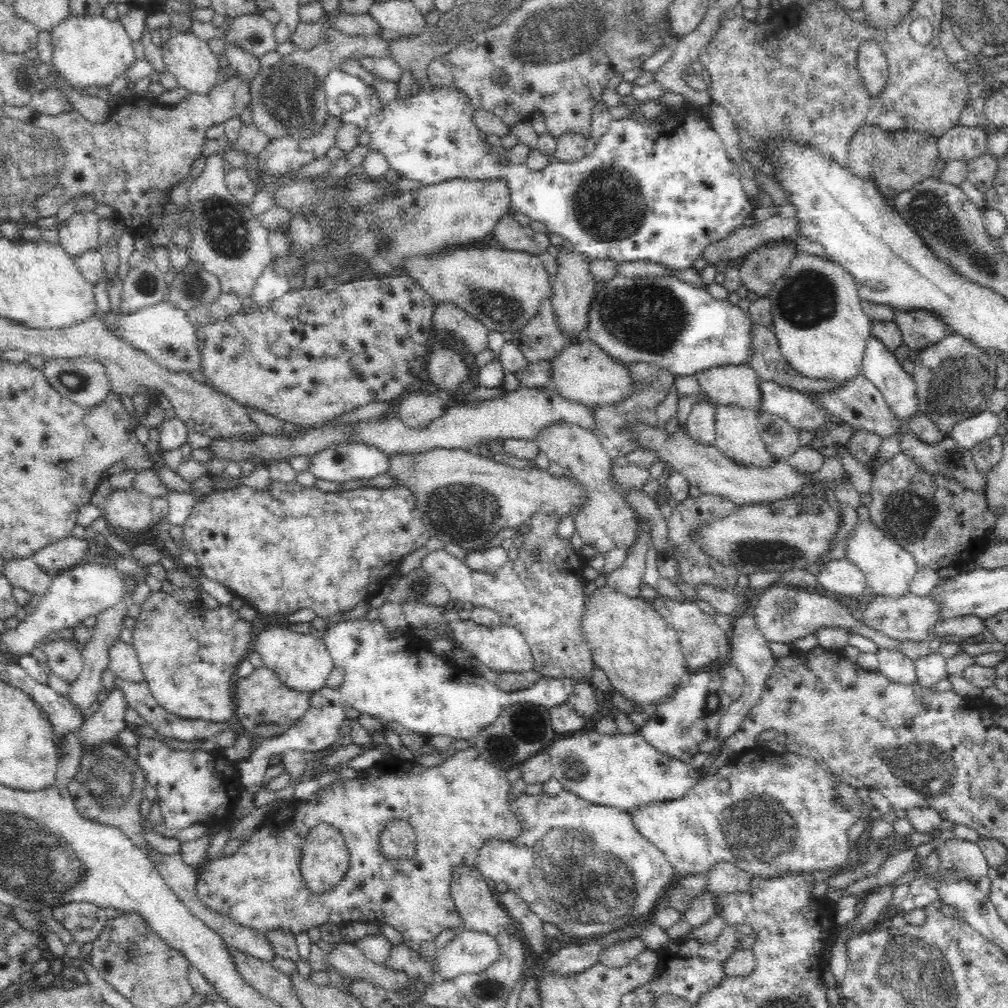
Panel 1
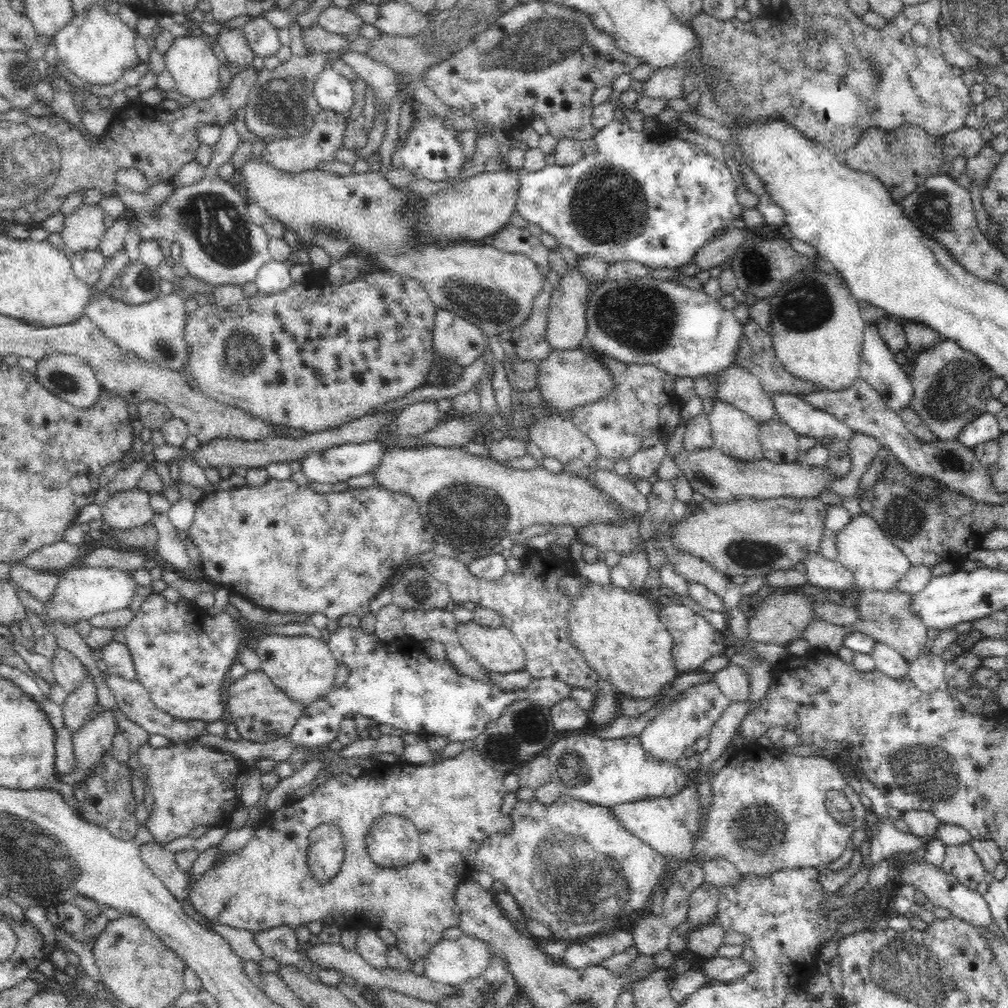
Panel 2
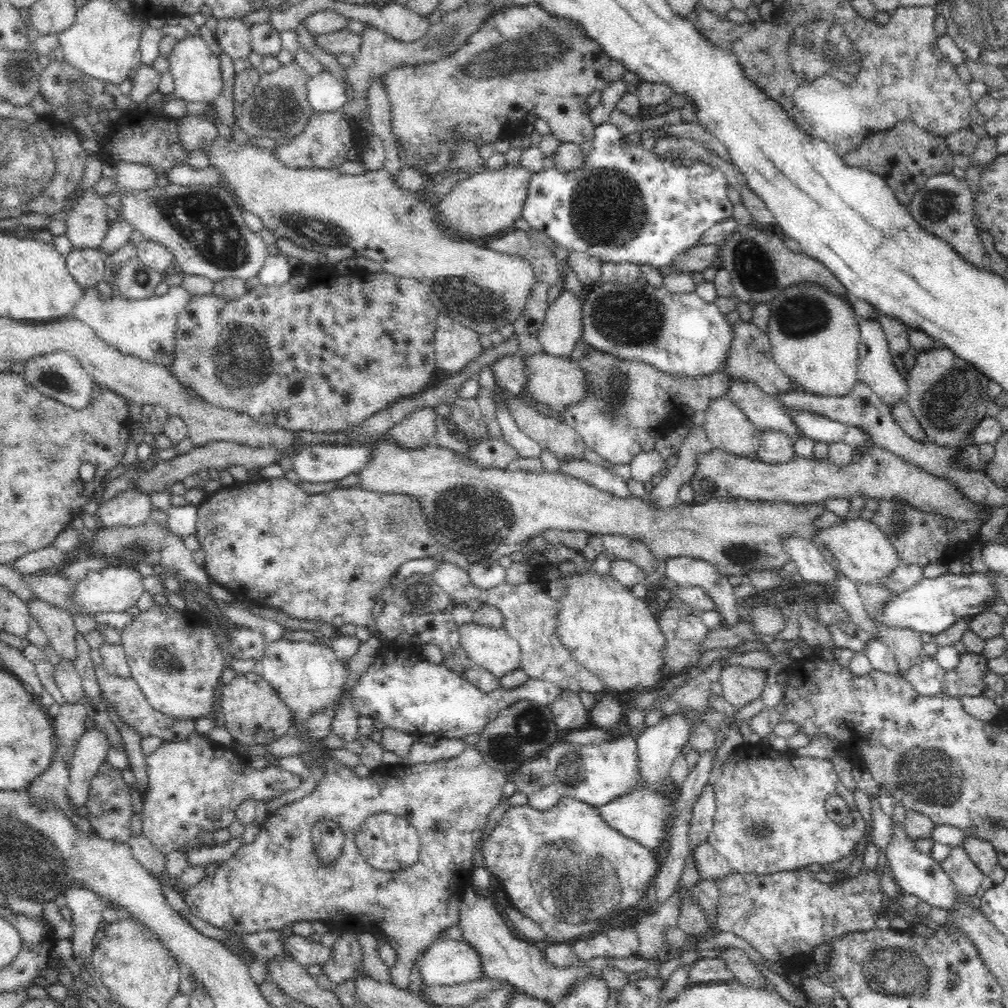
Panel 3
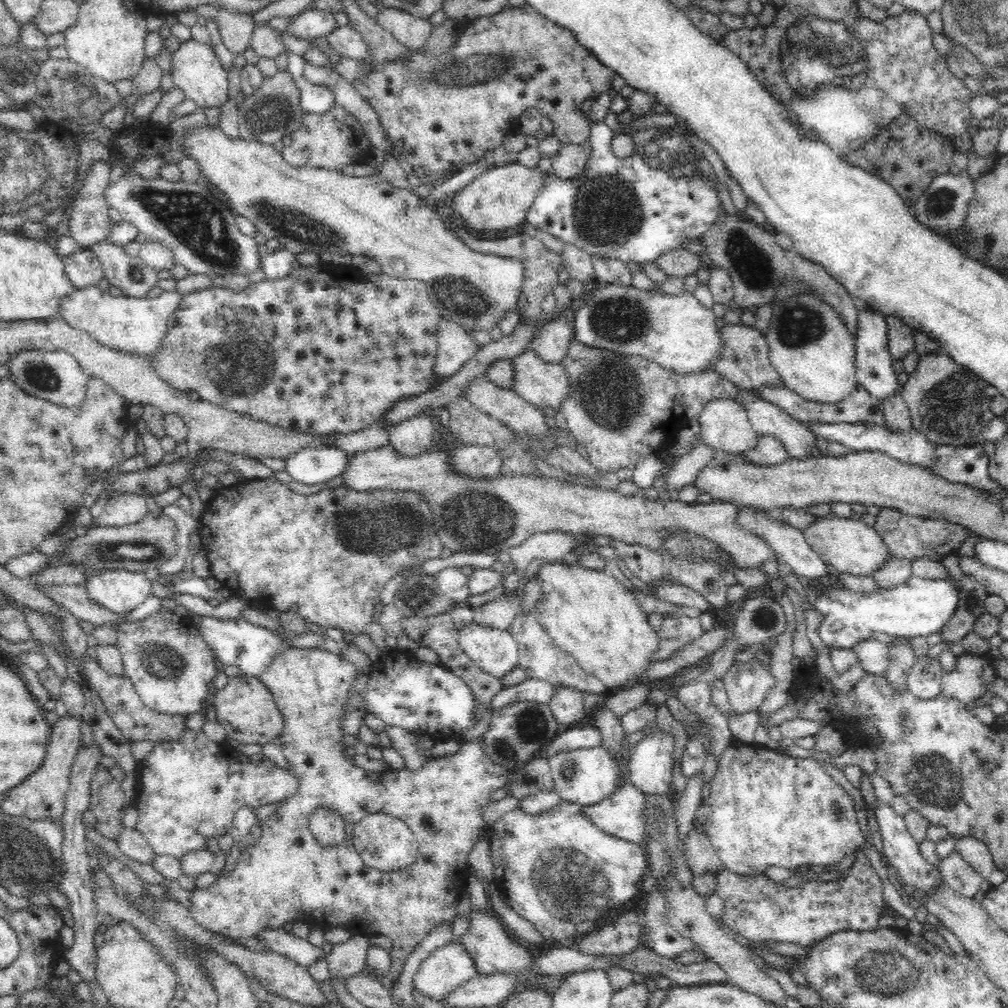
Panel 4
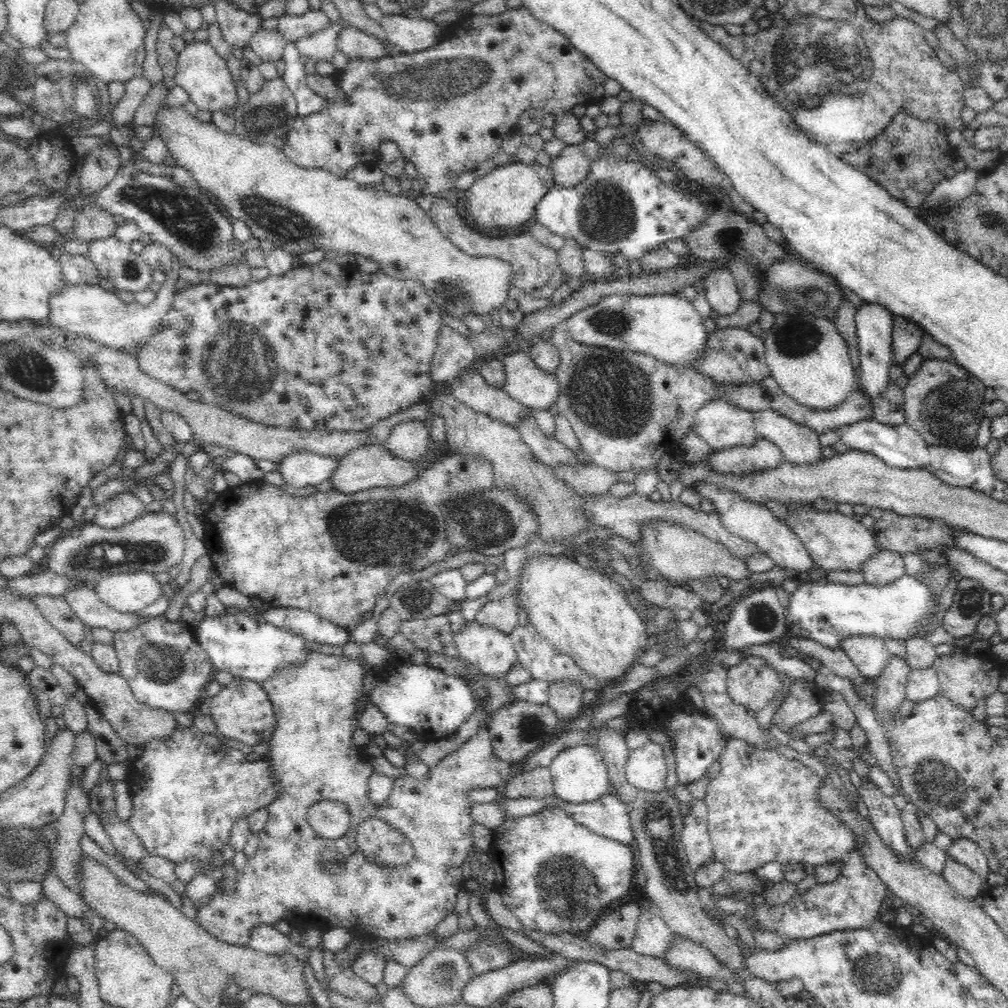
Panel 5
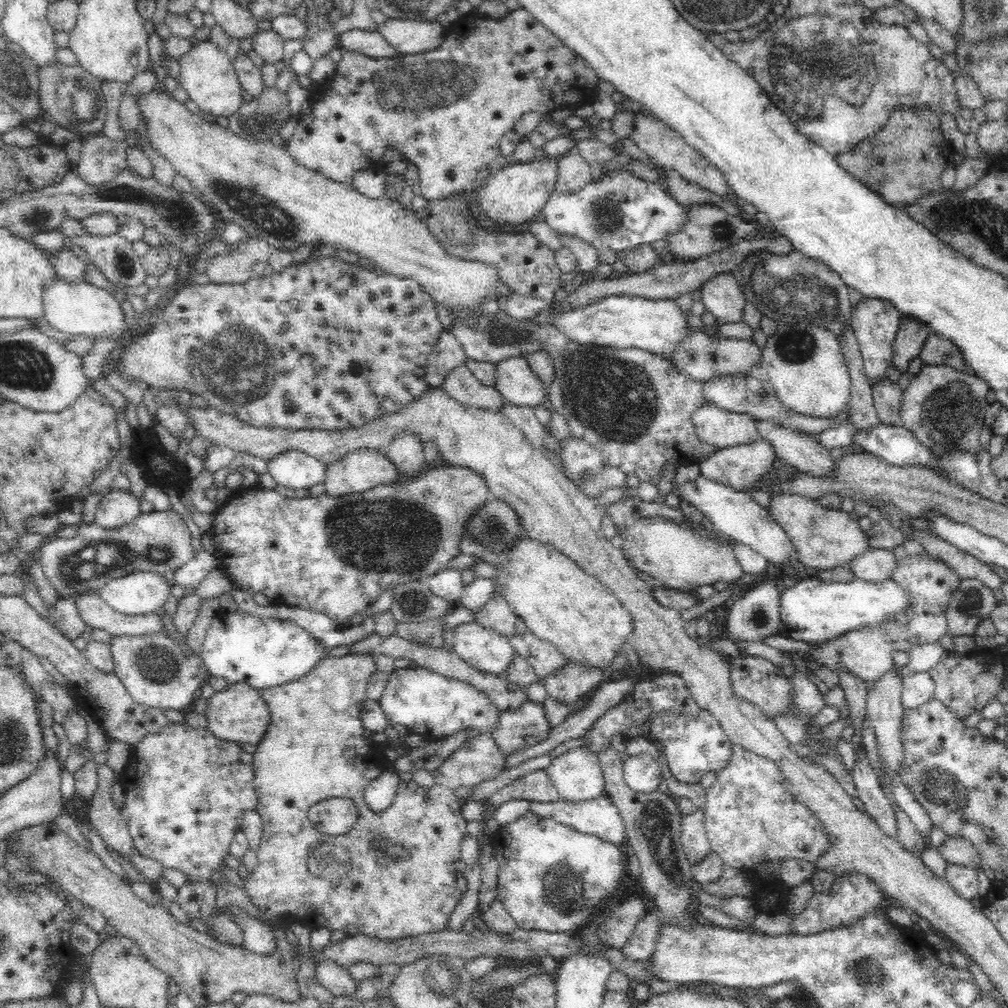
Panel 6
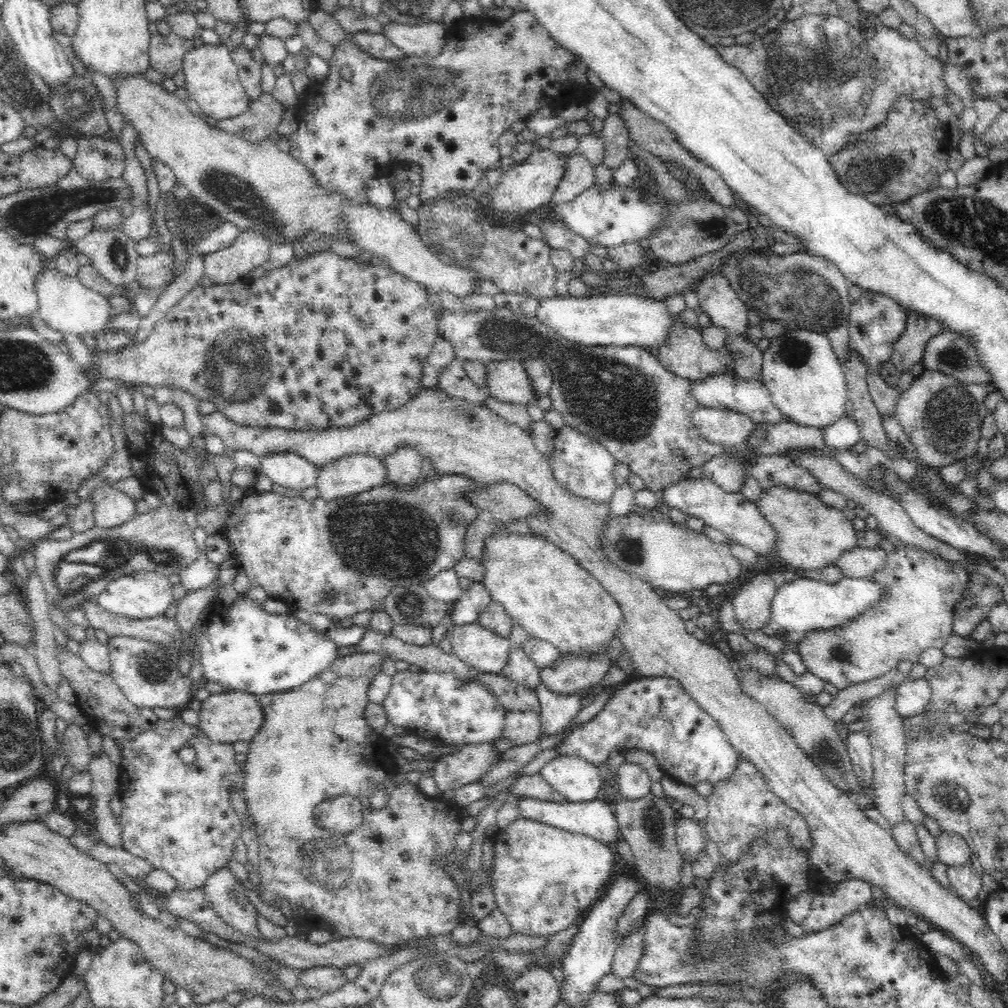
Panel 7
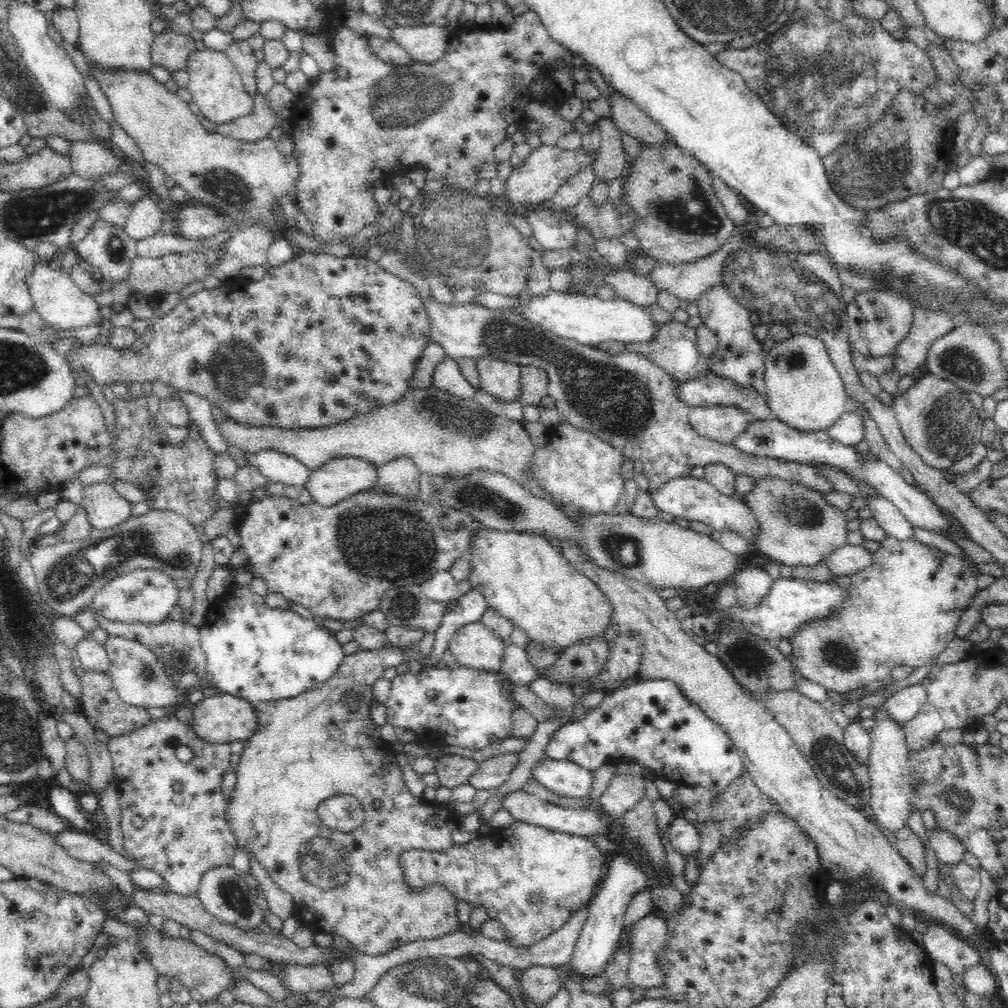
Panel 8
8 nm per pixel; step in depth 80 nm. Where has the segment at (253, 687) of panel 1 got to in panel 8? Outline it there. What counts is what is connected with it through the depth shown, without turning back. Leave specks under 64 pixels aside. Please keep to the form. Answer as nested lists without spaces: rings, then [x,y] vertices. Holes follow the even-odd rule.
[[[217,694],[203,698],[199,703],[191,706],[192,720],[189,725],[195,730],[200,740],[206,740],[212,744],[224,744],[235,740],[246,740],[254,734],[258,720],[250,700],[244,700],[242,696],[230,694]]]

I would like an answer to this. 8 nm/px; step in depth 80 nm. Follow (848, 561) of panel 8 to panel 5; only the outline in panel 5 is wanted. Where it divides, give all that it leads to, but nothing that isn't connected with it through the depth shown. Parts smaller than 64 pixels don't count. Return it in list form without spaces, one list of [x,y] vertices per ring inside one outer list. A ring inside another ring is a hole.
[[[883,549],[863,562],[861,571],[867,583],[873,585],[885,585],[907,574],[902,556]]]

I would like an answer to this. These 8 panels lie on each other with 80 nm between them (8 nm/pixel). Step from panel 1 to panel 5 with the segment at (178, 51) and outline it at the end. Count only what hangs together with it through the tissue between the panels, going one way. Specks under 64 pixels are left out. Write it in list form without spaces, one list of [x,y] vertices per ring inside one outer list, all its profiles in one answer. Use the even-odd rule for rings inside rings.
[[[192,41],[177,53],[177,72],[174,78],[175,84],[188,93],[189,100],[199,110],[216,112],[237,105],[236,83],[228,70],[227,61],[207,41]]]

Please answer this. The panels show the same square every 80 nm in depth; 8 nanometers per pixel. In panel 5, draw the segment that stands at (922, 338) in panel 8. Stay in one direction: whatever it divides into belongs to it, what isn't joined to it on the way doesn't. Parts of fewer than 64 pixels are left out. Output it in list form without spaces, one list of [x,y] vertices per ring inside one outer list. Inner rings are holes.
[[[894,315],[894,328],[892,330],[892,360],[893,364],[904,365],[904,362],[918,352],[924,330],[908,319]]]

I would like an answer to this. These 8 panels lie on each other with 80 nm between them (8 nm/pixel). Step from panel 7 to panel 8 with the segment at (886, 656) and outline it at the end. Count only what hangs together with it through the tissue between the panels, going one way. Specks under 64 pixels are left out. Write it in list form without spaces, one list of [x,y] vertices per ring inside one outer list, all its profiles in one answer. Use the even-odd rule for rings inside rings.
[[[887,535],[882,542],[880,542],[880,548],[872,554],[872,562],[865,566],[861,571],[856,571],[848,576],[832,577],[827,583],[854,586],[854,599],[850,599],[839,611],[836,611],[830,619],[816,619],[811,623],[803,624],[794,635],[791,636],[790,644],[792,649],[793,658],[795,658],[795,666],[797,671],[806,678],[806,680],[812,681],[820,686],[823,686],[826,691],[833,691],[840,694],[846,694],[849,691],[855,689],[862,689],[868,687],[875,681],[882,681],[890,675],[892,668],[896,666],[910,666],[910,668],[918,668],[918,666],[929,666],[929,661],[932,656],[937,656],[944,650],[946,645],[954,640],[956,626],[958,626],[958,620],[962,616],[962,612],[968,608],[968,604],[972,602],[974,594],[978,592],[976,586],[977,574],[975,571],[968,567],[964,560],[952,556],[952,554],[946,554],[936,548],[929,547],[925,544],[908,538],[908,540],[898,540],[892,536]]]

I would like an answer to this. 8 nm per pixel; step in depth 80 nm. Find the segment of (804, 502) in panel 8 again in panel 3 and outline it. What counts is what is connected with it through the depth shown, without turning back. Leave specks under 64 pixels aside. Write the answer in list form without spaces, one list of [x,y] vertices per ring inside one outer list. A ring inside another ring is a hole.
[[[844,518],[828,528],[819,530],[819,535],[816,536],[816,547],[824,546],[828,552],[832,553],[837,563],[837,568],[845,576],[855,583],[882,585],[881,580],[886,575],[889,575],[898,565],[901,565],[903,560],[896,549],[892,547],[892,542],[872,521],[861,519]]]

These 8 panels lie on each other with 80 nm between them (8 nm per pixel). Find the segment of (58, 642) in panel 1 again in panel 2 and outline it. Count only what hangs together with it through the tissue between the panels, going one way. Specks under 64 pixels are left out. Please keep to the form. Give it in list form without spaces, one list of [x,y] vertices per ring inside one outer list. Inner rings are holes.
[[[57,646],[55,655],[51,660],[55,680],[60,687],[68,693],[73,694],[81,685],[84,679],[85,667],[78,657],[69,650]]]

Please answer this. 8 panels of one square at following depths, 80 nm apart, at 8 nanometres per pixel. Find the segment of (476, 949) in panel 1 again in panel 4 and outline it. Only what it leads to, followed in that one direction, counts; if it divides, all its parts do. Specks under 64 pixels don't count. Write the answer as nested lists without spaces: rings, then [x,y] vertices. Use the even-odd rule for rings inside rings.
[[[454,940],[434,950],[413,976],[413,989],[436,1002],[444,1000],[452,990],[477,974],[472,957]]]

